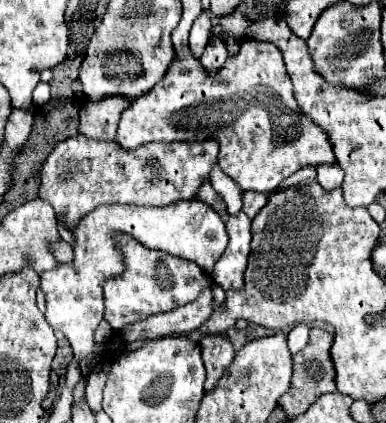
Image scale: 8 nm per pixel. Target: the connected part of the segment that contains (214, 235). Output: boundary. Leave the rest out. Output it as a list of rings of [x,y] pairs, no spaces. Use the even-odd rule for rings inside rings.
[[[184,199],[184,201],[176,201],[172,205],[164,205],[164,207],[152,207],[152,205],[144,205],[144,207],[138,207],[138,205],[100,205],[100,207],[92,209],[92,213],[82,217],[72,227],[74,259],[70,263],[58,263],[56,269],[40,273],[40,289],[46,295],[46,321],[52,325],[52,329],[60,329],[64,333],[64,337],[70,341],[70,345],[74,349],[76,359],[88,357],[88,353],[92,353],[92,349],[96,347],[94,345],[94,329],[102,321],[102,313],[104,313],[104,303],[102,303],[102,287],[104,287],[104,283],[108,279],[116,279],[116,277],[120,277],[124,273],[124,255],[116,247],[114,233],[126,233],[126,235],[130,235],[132,239],[136,239],[138,243],[142,243],[148,249],[164,251],[164,253],[170,253],[174,257],[194,261],[206,273],[212,273],[216,261],[220,259],[220,255],[224,253],[224,249],[228,245],[228,233],[224,229],[224,221],[220,219],[220,215],[210,205],[206,205],[202,201],[196,201],[196,199]]]

